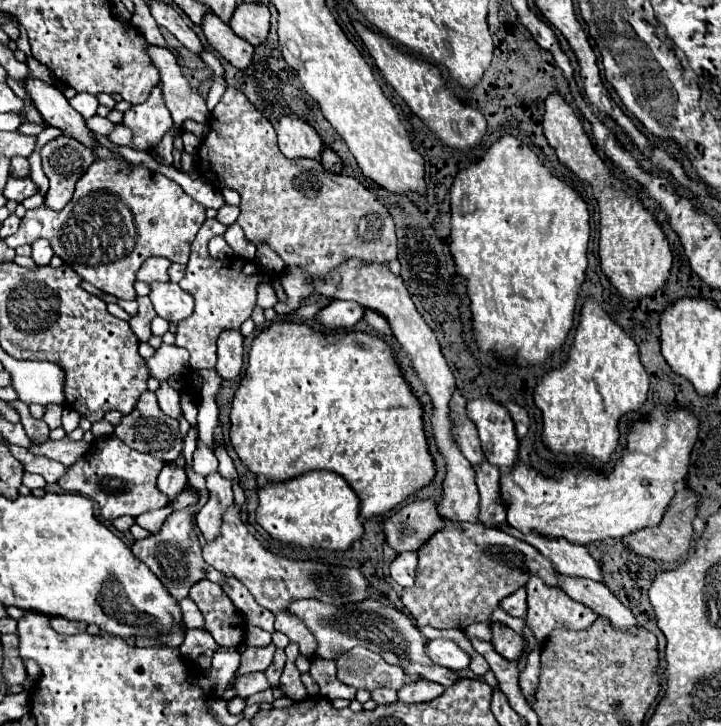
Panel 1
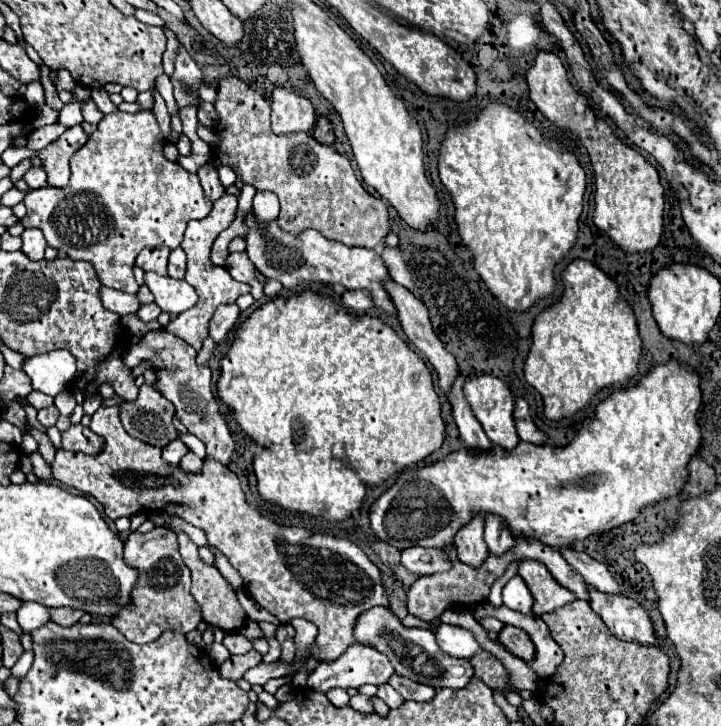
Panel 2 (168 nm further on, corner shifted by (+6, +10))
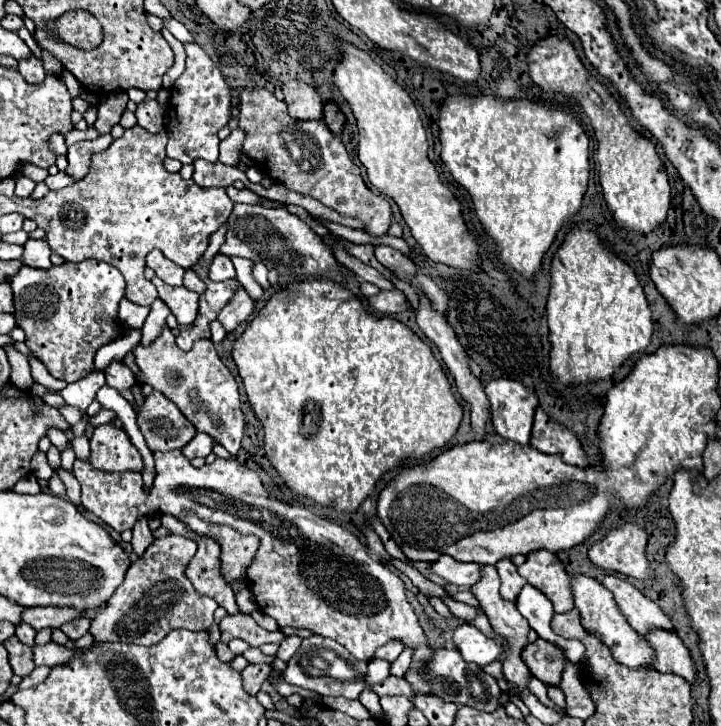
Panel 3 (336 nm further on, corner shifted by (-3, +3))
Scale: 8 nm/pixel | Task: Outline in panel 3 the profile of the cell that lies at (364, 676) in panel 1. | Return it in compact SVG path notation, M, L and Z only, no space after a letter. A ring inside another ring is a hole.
M370 660L368 664L368 674L366 674L366 682L372 686L376 682L382 682L390 676L390 662L386 660Z

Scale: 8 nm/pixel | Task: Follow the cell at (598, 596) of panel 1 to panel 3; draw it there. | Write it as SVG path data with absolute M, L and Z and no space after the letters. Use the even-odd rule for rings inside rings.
M652 630L650 636L646 636L646 640L656 650L654 668L658 672L676 674L676 676L682 676L688 684L694 684L696 680L694 662L690 658L688 648L682 644L682 640L674 632Z

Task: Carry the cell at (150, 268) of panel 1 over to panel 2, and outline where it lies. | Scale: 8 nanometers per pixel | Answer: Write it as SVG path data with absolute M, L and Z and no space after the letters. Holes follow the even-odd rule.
M151 247L143 249L137 257L137 267L143 271L153 271L159 275L167 275L167 259L169 259L169 249L167 247Z

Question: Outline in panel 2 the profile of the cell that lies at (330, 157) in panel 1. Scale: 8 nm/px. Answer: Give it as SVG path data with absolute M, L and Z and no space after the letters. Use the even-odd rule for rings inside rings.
M319 117L319 121L315 123L315 129L313 129L313 137L323 145L333 145L335 133L333 133L333 125L329 123L329 119Z

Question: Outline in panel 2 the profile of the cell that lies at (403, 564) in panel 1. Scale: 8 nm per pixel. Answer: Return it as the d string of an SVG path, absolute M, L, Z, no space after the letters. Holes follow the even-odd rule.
M425 547L403 549L401 565L417 575L433 575L451 569L451 561L449 557L445 557L445 553L441 553L441 549L425 549Z

